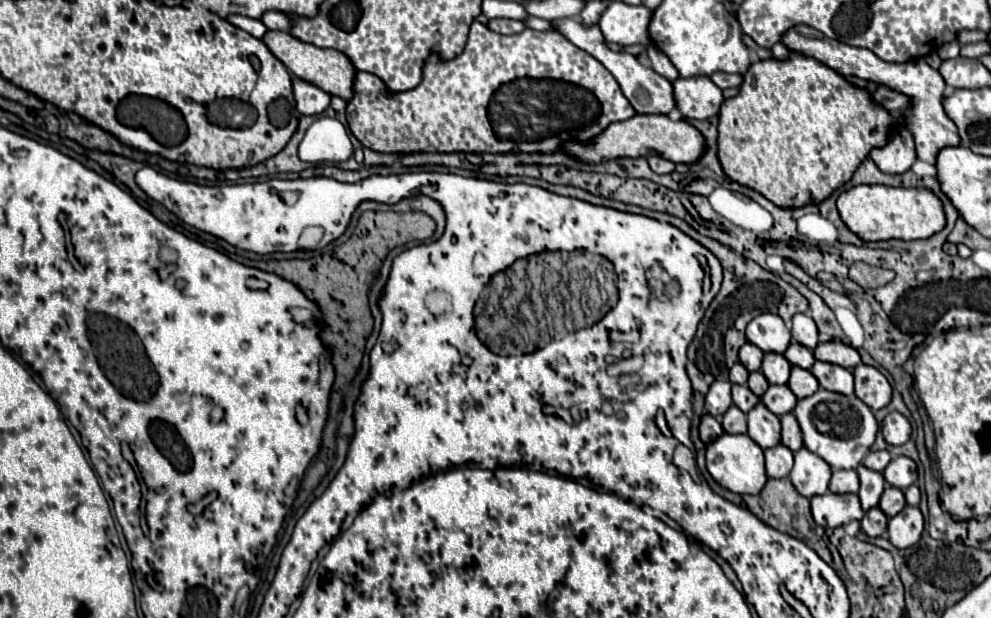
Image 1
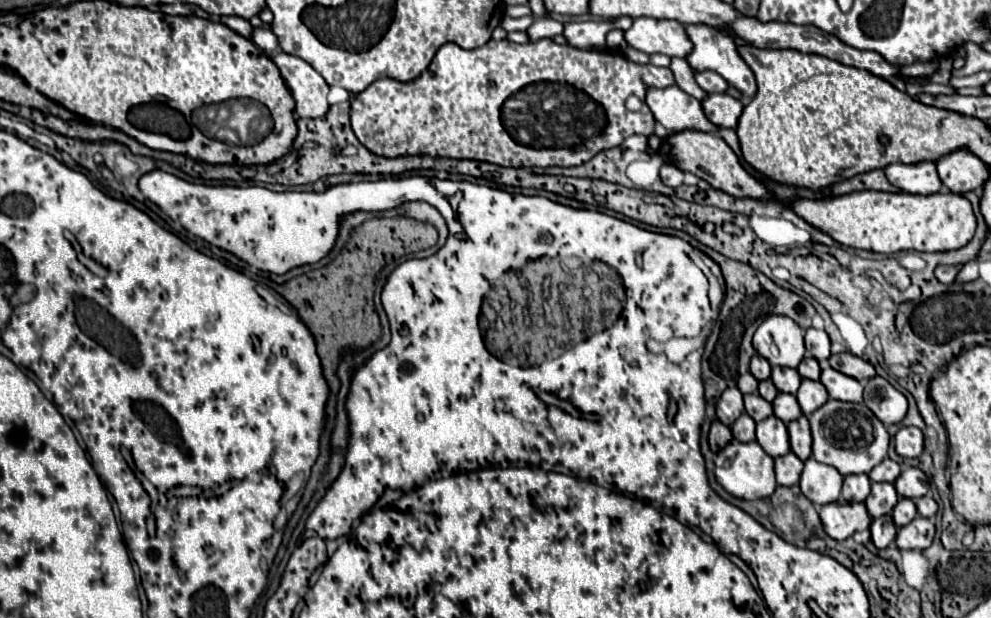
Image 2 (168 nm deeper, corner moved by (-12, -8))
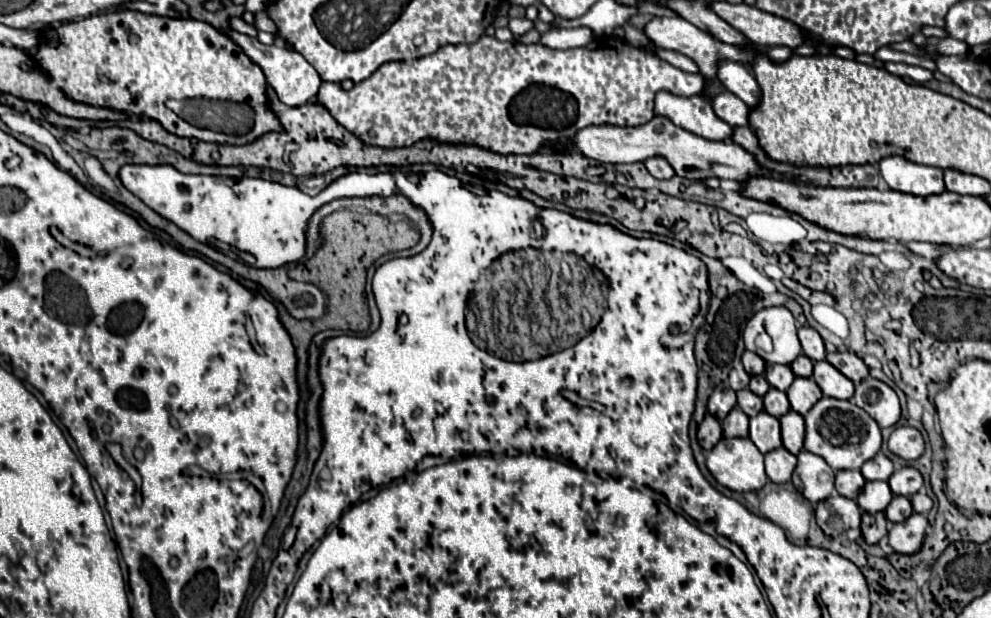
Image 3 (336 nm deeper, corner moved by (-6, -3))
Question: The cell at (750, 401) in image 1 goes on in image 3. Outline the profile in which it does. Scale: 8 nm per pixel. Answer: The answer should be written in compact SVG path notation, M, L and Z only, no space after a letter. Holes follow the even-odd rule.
M749 388L737 392L737 406L739 406L747 416L757 416L759 412L763 412L763 400L761 400L761 396L753 394Z

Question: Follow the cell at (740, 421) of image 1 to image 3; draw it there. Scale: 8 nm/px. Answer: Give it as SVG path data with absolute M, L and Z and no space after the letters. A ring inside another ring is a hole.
M733 408L723 424L725 438L747 438L749 436L749 416L741 408Z

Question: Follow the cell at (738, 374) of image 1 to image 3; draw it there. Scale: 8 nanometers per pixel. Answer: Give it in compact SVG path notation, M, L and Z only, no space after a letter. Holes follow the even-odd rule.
M741 366L739 368L733 368L731 374L729 374L729 382L731 382L731 388L733 390L743 390L749 384L749 374L743 372Z

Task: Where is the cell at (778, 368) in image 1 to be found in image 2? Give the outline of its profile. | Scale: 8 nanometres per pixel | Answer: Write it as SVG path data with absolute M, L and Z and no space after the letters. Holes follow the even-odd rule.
M773 367L771 373L771 381L775 383L777 391L781 393L797 393L799 385L801 385L801 375L797 373L797 369L789 369L789 367Z

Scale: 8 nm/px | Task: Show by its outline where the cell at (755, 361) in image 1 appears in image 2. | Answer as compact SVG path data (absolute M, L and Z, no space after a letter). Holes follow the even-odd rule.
M755 355L751 359L751 373L755 375L755 379L763 381L763 379L769 379L771 375L771 365L767 363L767 359L763 359L761 355Z

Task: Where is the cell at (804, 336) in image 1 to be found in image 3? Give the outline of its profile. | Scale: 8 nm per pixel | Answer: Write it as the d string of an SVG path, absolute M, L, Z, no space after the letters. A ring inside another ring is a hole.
M801 326L799 328L799 340L801 340L801 346L803 346L803 352L813 360L813 362L819 362L819 360L825 360L825 346L823 346L823 338L819 336L819 332L811 326Z

